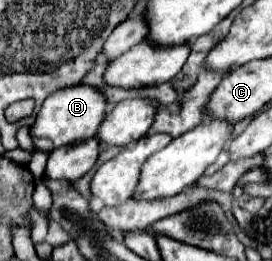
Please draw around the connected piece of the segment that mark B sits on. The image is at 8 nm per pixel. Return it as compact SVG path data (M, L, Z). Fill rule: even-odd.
M79 83L73 87L59 89L45 99L45 103L37 115L37 121L31 127L31 137L35 141L35 149L51 151L51 149L57 149L63 145L71 145L71 143L89 139L97 133L105 115L107 115L107 99L95 87L91 87L87 83Z

